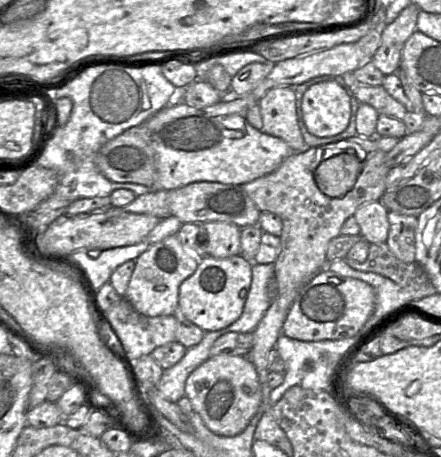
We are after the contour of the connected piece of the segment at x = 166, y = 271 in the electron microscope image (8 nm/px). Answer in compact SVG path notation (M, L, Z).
M171 235L151 245L136 260L125 298L134 309L149 317L176 315L178 313L179 287L190 277L199 259L185 250L176 235Z

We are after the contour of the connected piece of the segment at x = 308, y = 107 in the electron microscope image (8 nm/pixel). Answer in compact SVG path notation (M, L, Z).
M335 81L311 85L303 95L301 107L307 130L317 137L343 132L351 117L350 96Z

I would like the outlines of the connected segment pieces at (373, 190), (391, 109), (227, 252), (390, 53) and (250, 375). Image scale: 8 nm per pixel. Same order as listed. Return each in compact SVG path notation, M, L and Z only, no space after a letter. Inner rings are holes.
M357 134L335 143L293 152L272 173L242 185L260 212L274 213L282 220L280 253L274 262L273 299L281 297L289 304L294 302L300 289L327 265L328 244L340 235L344 222L354 216L360 206L381 201L390 169L386 164L386 152L378 147L376 137L365 138ZM344 153L358 156L362 162L361 172L349 193L342 198L331 198L317 186L315 172L324 160Z
M360 85L356 88L355 96L360 103L369 104L381 115L388 115L403 120L408 109L393 98L382 85Z
M206 222L202 232L207 235L205 245L206 256L214 258L229 258L240 254L241 228L227 222Z
M412 2L393 22L382 29L381 43L372 63L384 76L395 73L400 67L404 44L416 31L418 14L419 8Z
M218 355L209 358L187 378L185 397L209 430L232 437L243 432L262 403L262 390L255 366L244 356Z

